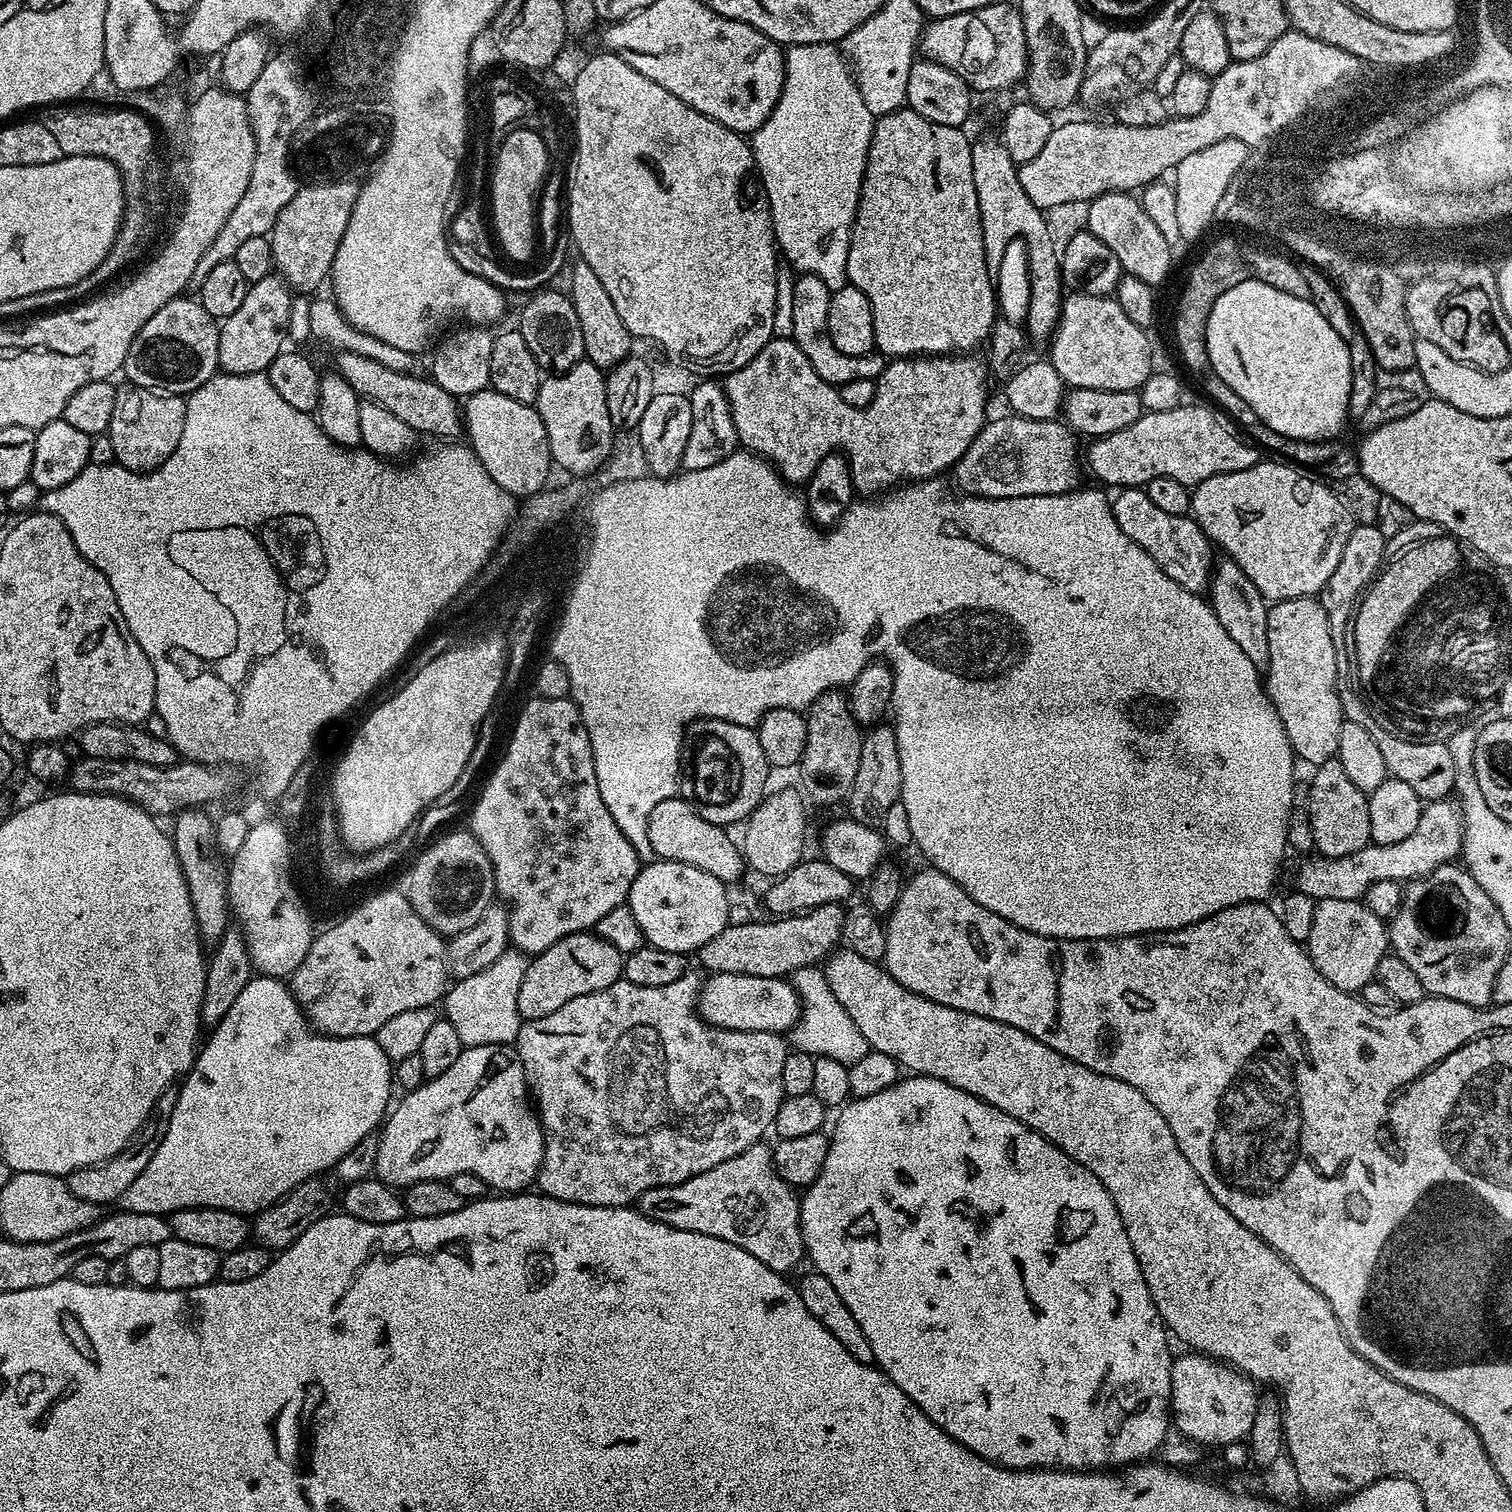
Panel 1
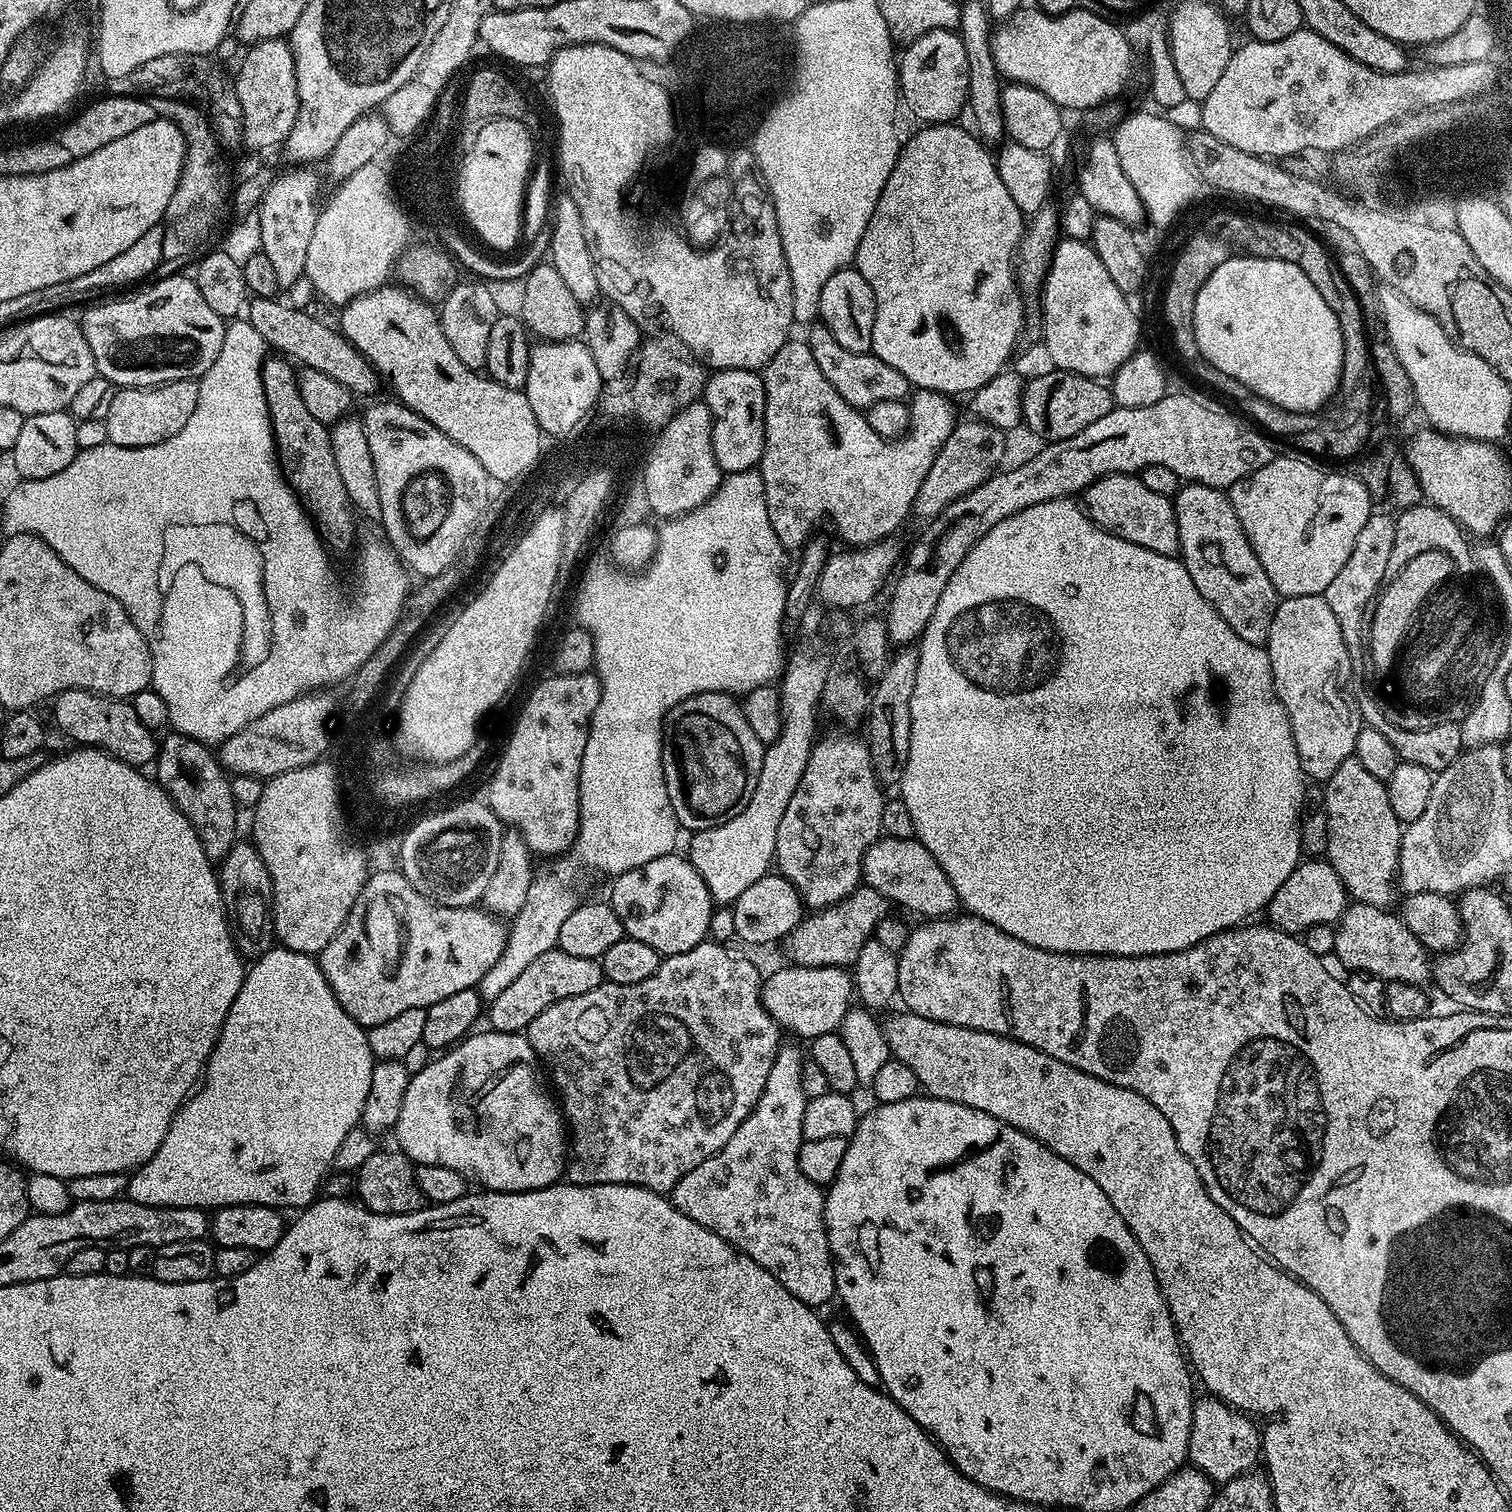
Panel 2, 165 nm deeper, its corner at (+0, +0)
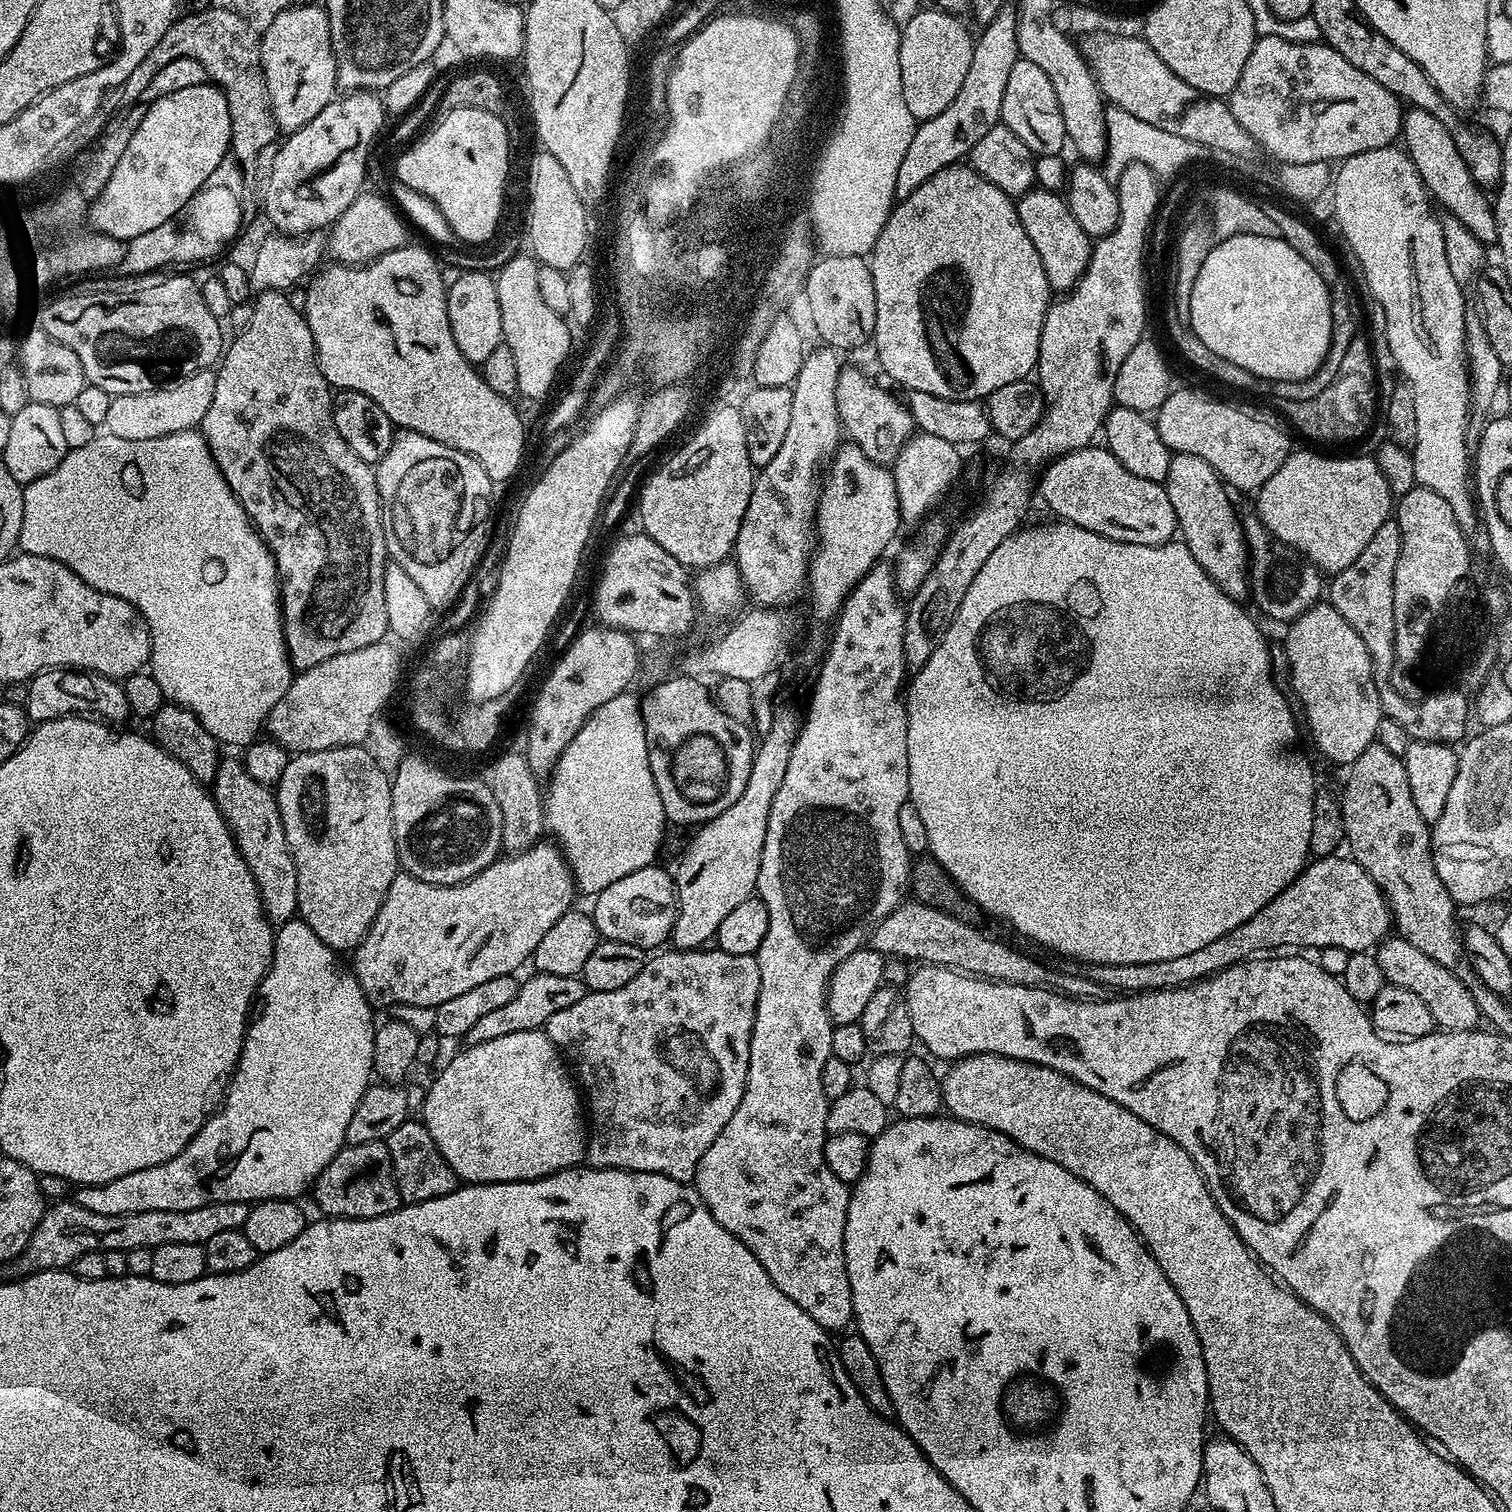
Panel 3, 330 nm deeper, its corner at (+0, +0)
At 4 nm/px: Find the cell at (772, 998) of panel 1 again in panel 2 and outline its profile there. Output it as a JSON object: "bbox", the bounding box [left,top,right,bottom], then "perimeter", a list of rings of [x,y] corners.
{"bbox":[760,966,854,1042],"perimeter":[[[798,966],[780,968],[772,977],[763,981],[760,997],[764,1008],[785,1033],[805,1036],[810,1042],[815,1036],[837,1031],[854,1004],[853,973],[848,968],[834,966]]]}

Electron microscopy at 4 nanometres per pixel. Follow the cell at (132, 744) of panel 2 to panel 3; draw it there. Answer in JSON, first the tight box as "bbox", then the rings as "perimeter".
{"bbox":[23,668,130,722],"perimeter":[[[48,668],[27,681],[28,697],[23,707],[32,722],[56,720],[60,716],[87,716],[104,722],[129,719],[130,713],[123,683],[109,676],[97,676],[95,672]]]}

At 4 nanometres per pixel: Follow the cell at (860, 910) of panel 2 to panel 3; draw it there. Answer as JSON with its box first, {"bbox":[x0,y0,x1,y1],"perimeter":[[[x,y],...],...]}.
{"bbox":[870,898,1106,1000],"perimeter":[[[915,898],[905,899],[886,918],[882,918],[879,924],[870,933],[870,946],[885,958],[900,957],[907,962],[919,962],[921,965],[937,964],[943,968],[952,968],[955,972],[963,972],[969,976],[979,976],[985,980],[996,980],[1000,984],[1017,984],[1018,986],[1030,986],[1031,988],[1051,988],[1060,995],[1074,1000],[1103,1000],[1106,990],[1098,982],[1090,982],[1090,978],[1085,976],[1075,976],[1057,970],[1055,967],[1047,968],[1040,960],[1035,960],[1032,956],[1027,956],[1024,952],[1019,952],[1016,948],[1011,948],[1004,940],[995,940],[992,936],[987,936],[980,928],[975,928],[975,923],[962,920],[959,916],[954,916],[950,912],[943,912],[940,908],[935,908],[929,904],[924,904]]]}

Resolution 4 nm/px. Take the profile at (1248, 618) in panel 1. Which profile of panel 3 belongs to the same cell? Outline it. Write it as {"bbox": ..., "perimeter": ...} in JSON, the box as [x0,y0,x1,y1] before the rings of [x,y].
{"bbox":[1164,453,1249,601],"perimeter":[[[1175,453],[1170,462],[1170,474],[1164,479],[1166,494],[1174,505],[1174,514],[1182,543],[1194,554],[1198,566],[1206,570],[1207,579],[1232,600],[1243,601],[1249,595],[1248,541],[1244,539],[1242,516],[1232,505],[1229,489],[1220,475],[1194,454]]]}

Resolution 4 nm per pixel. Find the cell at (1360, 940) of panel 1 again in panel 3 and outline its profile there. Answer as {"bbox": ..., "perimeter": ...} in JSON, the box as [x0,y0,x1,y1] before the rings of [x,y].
{"bbox":[1374,938,1482,1032],"perimeter":[[[1388,938],[1375,949],[1374,955],[1378,966],[1382,966],[1385,981],[1415,994],[1426,1005],[1426,1010],[1430,1010],[1432,1023],[1437,1029],[1446,1032],[1471,1032],[1477,1027],[1476,1023],[1481,1023],[1482,1017],[1472,997],[1471,987],[1462,983],[1453,969],[1422,954],[1418,946],[1410,946],[1410,942],[1399,938]]]}

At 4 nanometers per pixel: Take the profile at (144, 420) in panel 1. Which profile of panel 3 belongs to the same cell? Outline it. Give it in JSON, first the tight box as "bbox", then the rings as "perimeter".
{"bbox":[103,368,215,440],"perimeter":[[[204,368],[201,372],[175,380],[172,384],[164,384],[158,390],[142,390],[142,394],[113,396],[103,427],[107,435],[131,440],[160,440],[170,434],[199,429],[206,418],[206,410],[210,410],[210,402],[214,402],[215,381],[215,371],[212,368]]]}

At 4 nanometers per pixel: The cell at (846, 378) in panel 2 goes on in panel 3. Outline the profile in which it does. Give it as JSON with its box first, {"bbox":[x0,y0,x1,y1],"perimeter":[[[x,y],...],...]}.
{"bbox":[836,367,914,466],"perimeter":[[[841,367],[836,391],[838,414],[843,431],[876,464],[891,466],[896,463],[902,446],[914,435],[912,415],[907,403],[880,384],[875,384],[860,368]]]}

